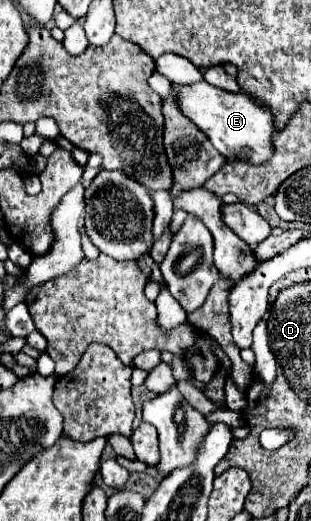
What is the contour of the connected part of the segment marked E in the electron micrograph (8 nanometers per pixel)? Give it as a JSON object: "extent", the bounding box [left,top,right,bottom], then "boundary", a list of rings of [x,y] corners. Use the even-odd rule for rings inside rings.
{"extent":[175,80,277,164],"boundary":[[[205,80],[195,84],[179,84],[175,86],[175,92],[177,108],[181,110],[181,114],[187,116],[225,158],[233,160],[235,156],[245,156],[251,164],[269,160],[273,152],[271,136],[277,132],[269,108],[263,108],[243,92],[231,94],[207,84]]]}

